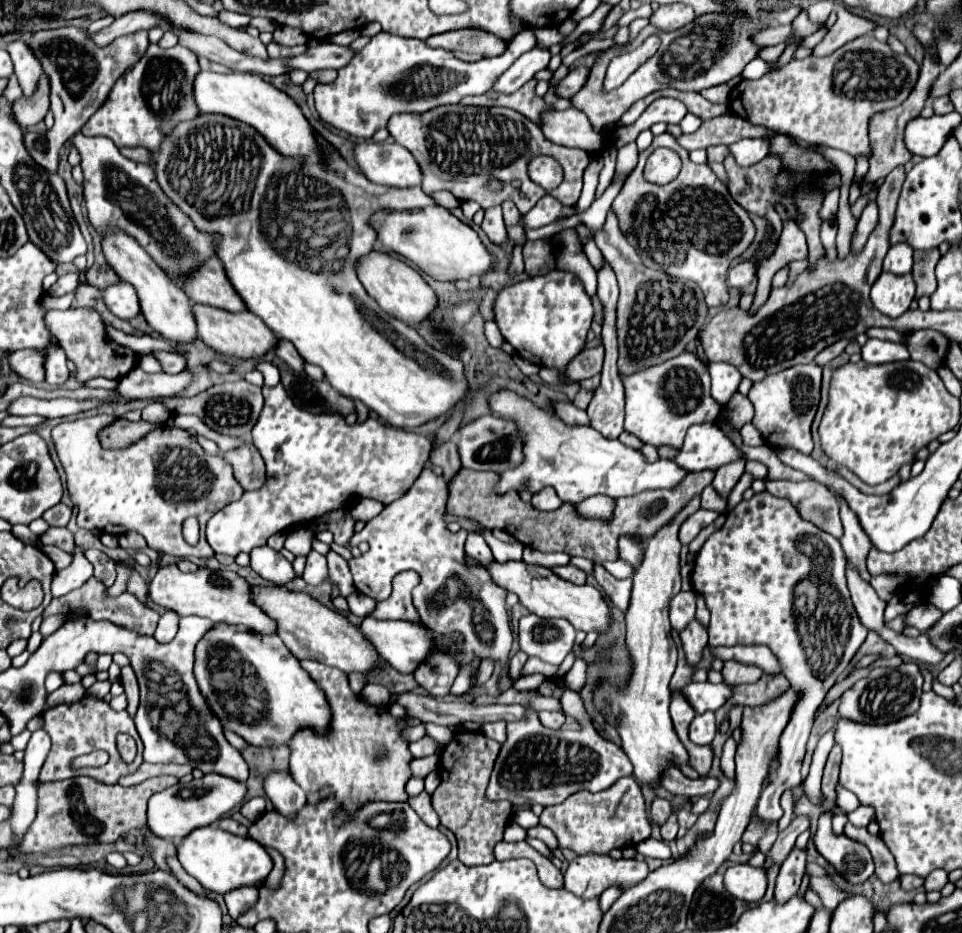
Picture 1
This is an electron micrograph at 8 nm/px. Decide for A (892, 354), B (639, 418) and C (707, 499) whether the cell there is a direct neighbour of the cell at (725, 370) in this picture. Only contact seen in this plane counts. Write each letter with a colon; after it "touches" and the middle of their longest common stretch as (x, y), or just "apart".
A: apart
B: touches (710, 385)
C: apart

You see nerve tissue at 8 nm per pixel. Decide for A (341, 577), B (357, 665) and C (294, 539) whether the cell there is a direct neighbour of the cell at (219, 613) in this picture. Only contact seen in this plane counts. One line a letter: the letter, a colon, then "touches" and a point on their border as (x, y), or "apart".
A: apart
B: touches (264, 611)
C: apart

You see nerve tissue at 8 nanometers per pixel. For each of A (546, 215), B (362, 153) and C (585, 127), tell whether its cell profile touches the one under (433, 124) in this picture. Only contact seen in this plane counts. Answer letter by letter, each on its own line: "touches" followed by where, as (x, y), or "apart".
A: touches (561, 202)
B: touches (413, 157)
C: touches (560, 143)

